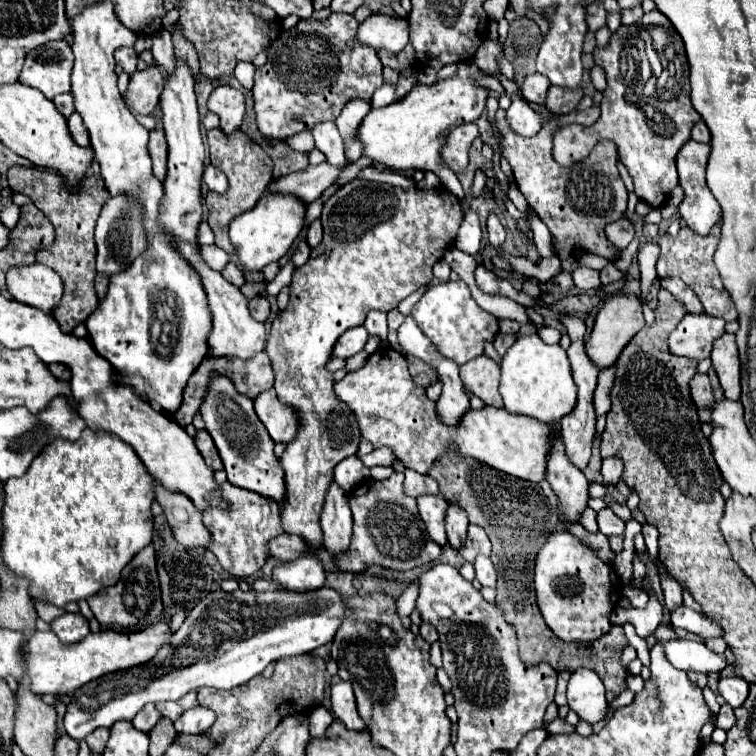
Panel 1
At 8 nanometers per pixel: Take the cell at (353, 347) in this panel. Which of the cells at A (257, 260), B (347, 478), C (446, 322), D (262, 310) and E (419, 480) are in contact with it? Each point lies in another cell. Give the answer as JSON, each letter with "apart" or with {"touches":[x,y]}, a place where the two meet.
{"A":"apart","B":"apart","C":"apart","D":"apart","E":"apart"}

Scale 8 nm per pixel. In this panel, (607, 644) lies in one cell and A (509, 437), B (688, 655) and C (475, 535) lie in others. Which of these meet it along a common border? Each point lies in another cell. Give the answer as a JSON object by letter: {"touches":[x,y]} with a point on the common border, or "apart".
{"A":{"touches":[498,469]},"B":"apart","C":{"touches":[486,533]}}

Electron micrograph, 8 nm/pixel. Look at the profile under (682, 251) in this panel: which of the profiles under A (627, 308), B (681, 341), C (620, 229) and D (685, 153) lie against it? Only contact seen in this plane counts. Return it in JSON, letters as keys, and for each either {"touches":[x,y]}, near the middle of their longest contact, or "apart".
{"A":"apart","B":{"touches":[715,315]},"C":"apart","D":{"touches":[697,231]}}

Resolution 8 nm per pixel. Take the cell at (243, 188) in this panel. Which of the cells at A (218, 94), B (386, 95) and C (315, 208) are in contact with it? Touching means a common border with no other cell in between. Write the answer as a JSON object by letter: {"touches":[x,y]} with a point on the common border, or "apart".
{"A":{"touches":[228,132]},"B":"apart","C":"apart"}

